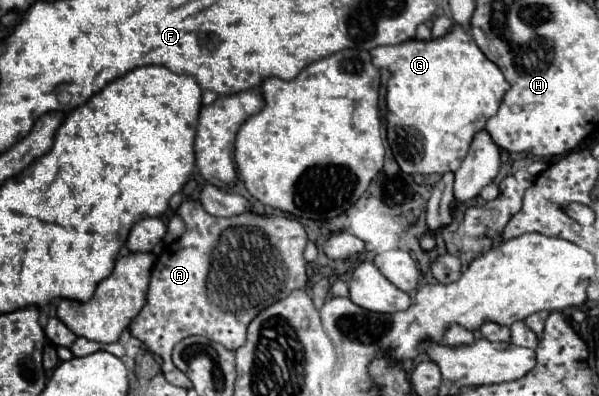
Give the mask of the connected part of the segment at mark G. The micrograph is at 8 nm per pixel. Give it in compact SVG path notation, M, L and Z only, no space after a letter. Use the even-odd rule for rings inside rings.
M461 28L453 30L437 40L407 40L395 46L377 46L371 50L373 60L391 62L391 78L387 82L387 140L393 148L395 160L405 174L445 174L455 172L467 156L471 138L485 128L485 122L497 112L503 94L509 90L509 82L501 70L485 58L475 40Z

